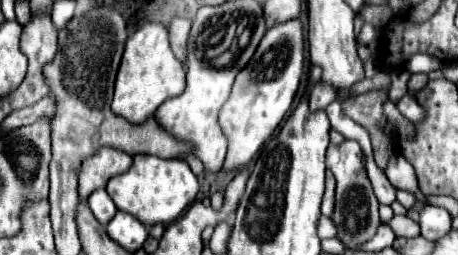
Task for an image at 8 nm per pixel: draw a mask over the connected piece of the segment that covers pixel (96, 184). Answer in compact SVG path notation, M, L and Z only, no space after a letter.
M100 148L92 158L82 162L78 194L88 198L94 190L104 188L112 176L124 174L132 166L132 156L114 148Z

